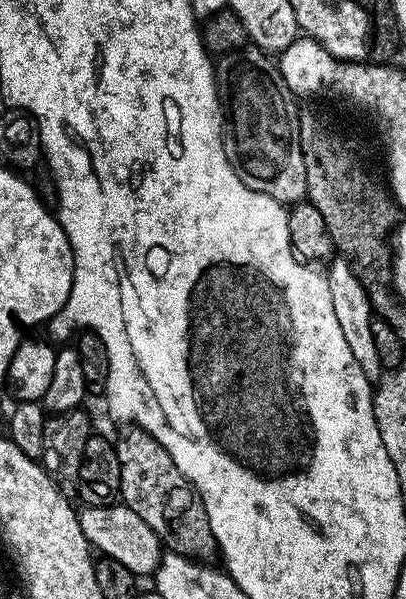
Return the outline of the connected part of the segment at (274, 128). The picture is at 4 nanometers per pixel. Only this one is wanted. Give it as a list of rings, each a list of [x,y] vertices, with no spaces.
[[[247,46],[237,52],[223,52],[216,60],[214,81],[218,83],[218,99],[222,102],[224,154],[228,154],[228,162],[244,186],[276,198],[283,206],[300,204],[306,200],[306,175],[304,154],[300,154],[299,101],[284,82],[277,63],[267,53],[254,48]]]

